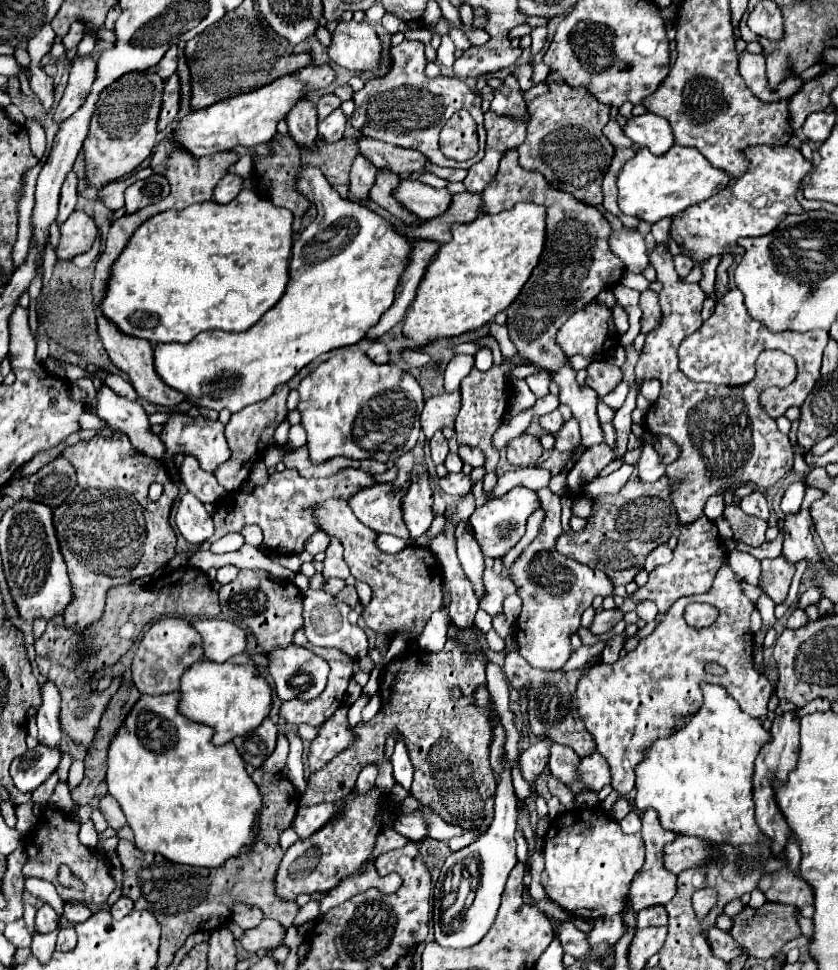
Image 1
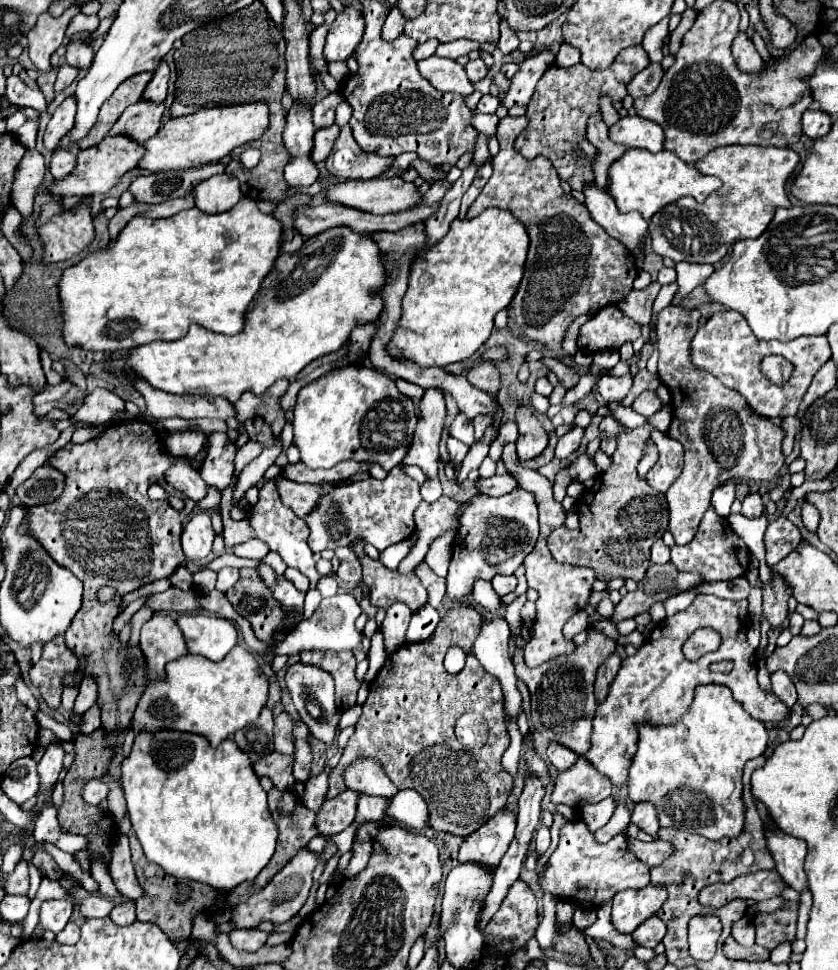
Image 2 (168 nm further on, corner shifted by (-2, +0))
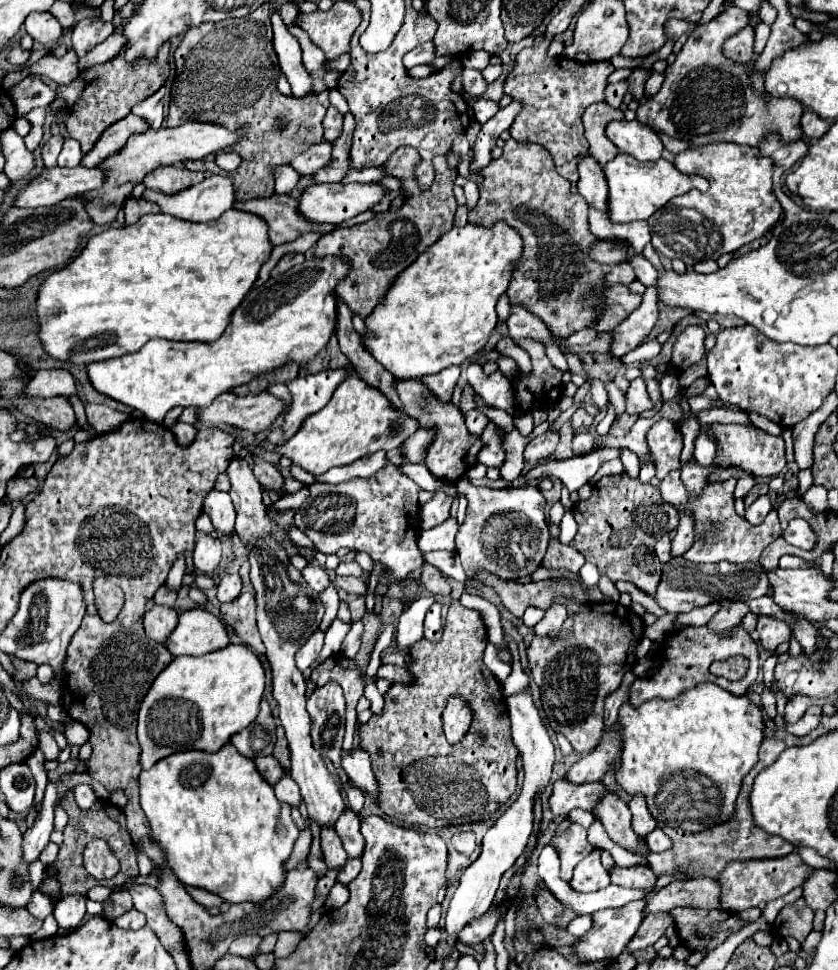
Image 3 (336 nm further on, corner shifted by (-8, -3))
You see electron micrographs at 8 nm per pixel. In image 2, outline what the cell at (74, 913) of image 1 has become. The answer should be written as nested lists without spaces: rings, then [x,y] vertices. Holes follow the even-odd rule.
[[[90,894],[88,898],[84,898],[80,902],[80,914],[84,918],[106,918],[112,908],[114,908],[114,904],[98,894]]]

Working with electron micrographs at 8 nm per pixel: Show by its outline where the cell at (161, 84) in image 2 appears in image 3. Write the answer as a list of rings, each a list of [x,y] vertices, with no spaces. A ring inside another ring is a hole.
[[[164,89],[150,95],[146,101],[138,103],[132,113],[138,117],[144,117],[152,129],[158,129],[162,125],[162,107],[164,107]]]

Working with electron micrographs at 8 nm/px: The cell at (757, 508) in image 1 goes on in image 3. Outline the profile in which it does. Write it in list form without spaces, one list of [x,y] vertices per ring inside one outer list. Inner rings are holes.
[[[760,495],[750,507],[746,507],[746,519],[752,523],[752,525],[758,525],[764,521],[764,517],[770,513],[772,509],[772,503],[770,503],[770,497],[768,495]]]

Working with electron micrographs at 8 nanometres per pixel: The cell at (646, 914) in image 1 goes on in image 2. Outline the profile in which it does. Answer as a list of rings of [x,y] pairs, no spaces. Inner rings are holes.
[[[652,916],[652,918],[648,918],[648,922],[640,924],[640,930],[636,930],[636,934],[632,934],[632,938],[636,944],[642,944],[646,948],[656,948],[662,942],[664,934],[666,934],[664,922],[658,916]]]

